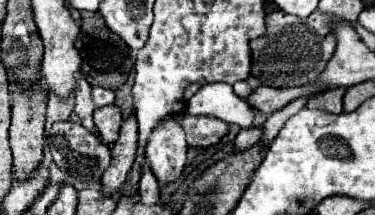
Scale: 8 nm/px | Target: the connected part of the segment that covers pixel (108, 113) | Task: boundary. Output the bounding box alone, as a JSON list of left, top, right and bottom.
[93,104,123,144]

